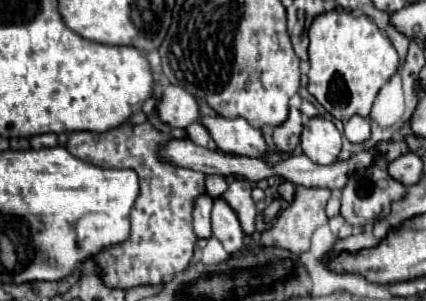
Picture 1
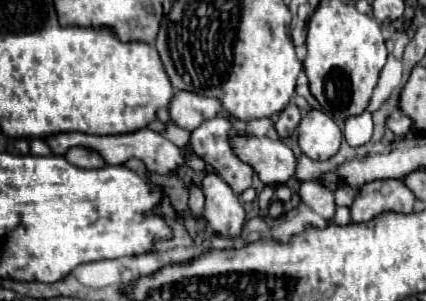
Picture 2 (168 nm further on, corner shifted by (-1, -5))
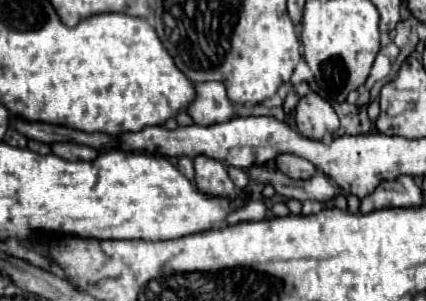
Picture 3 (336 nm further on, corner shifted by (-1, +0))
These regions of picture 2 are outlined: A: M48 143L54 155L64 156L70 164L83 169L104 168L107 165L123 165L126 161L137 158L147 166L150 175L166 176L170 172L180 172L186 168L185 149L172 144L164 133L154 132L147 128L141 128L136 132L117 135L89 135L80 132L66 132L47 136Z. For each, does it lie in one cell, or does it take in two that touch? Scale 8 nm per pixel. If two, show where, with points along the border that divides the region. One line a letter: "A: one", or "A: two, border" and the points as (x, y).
A: two, border (62, 154), (73, 145), (83, 145), (95, 149), (107, 164)

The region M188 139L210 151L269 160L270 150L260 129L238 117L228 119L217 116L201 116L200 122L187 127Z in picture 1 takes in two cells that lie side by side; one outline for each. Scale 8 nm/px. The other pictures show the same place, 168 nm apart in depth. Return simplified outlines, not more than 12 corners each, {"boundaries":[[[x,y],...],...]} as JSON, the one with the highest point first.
{"boundaries":[[[201,116],[223,154],[270,159],[245,119]],[[203,123],[187,127],[188,139],[210,151],[218,150]]]}

